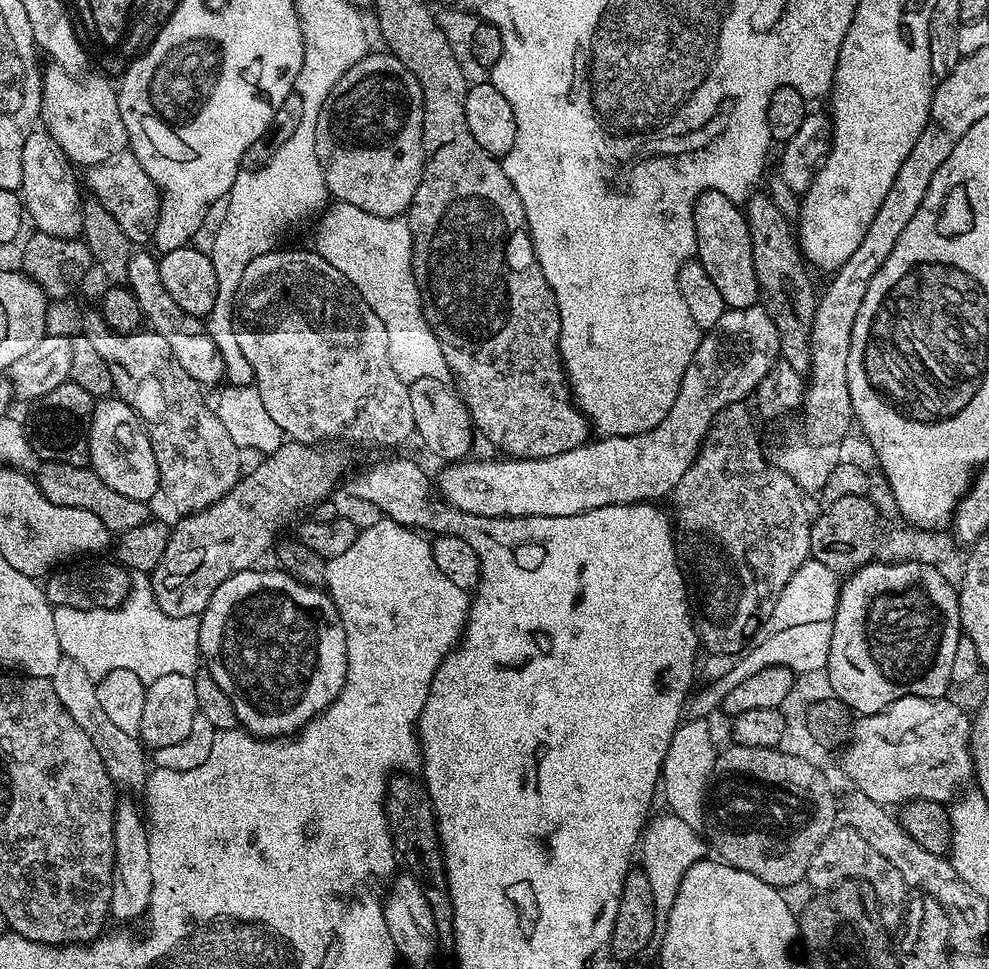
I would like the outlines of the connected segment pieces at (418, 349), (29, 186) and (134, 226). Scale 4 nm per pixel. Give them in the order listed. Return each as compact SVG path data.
M339 202L333 205L328 213L325 211L319 217L315 251L326 258L334 270L342 270L344 277L355 286L358 294L362 294L369 306L374 306L374 310L382 310L386 304L396 310L404 344L394 352L394 374L406 382L418 378L447 381L450 373L446 358L442 354L442 346L438 346L438 338L434 338L426 322L420 305L420 291L412 273L412 235L407 219L399 216L378 218L358 210L358 206Z
M33 130L22 146L22 182L18 192L22 197L27 219L32 220L35 231L45 232L54 238L77 239L83 233L82 226L82 184L76 181L77 169L71 160L54 142L54 138L43 130Z
M125 150L106 162L91 165L87 172L86 188L92 191L89 192L91 199L106 206L106 211L113 216L114 222L118 222L118 226L122 226L122 234L126 234L133 245L147 245L160 221L160 191L150 174L142 170L138 158L134 158L132 151Z

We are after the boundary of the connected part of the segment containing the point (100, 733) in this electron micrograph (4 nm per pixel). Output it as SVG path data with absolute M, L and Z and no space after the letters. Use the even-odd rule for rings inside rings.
M64 656L61 657L50 679L58 700L62 706L66 707L70 718L89 735L90 742L93 743L94 750L106 766L113 783L121 787L124 785L136 792L143 791L150 771L145 747L136 736L126 734L124 730L118 730L118 726L103 713L102 706L99 705L96 681L92 679L92 676L88 675L78 662Z

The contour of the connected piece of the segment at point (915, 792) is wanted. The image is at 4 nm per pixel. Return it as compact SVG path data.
M898 698L898 702L890 702L890 706L886 706L882 711L860 716L853 723L851 737L843 749L845 752L842 772L844 770L848 775L849 782L857 788L855 791L859 795L885 806L903 806L909 800L916 799L932 799L944 804L965 787L963 784L967 780L969 783L973 779L972 747L968 744L971 737L972 721L969 713L964 713L952 698Z

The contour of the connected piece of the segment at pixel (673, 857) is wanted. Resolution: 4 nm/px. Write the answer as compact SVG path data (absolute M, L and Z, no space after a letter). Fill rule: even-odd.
M657 786L654 790L652 812L656 815L662 812L664 816L653 815L649 819L638 845L638 856L639 859L640 856L644 859L642 871L646 874L646 878L650 878L650 890L654 894L654 906L657 913L667 914L670 906L674 906L674 898L678 898L678 886L682 886L682 878L690 870L690 866L705 859L706 840L697 829L686 826L682 818L664 814L668 812L668 803L666 790L662 786Z

